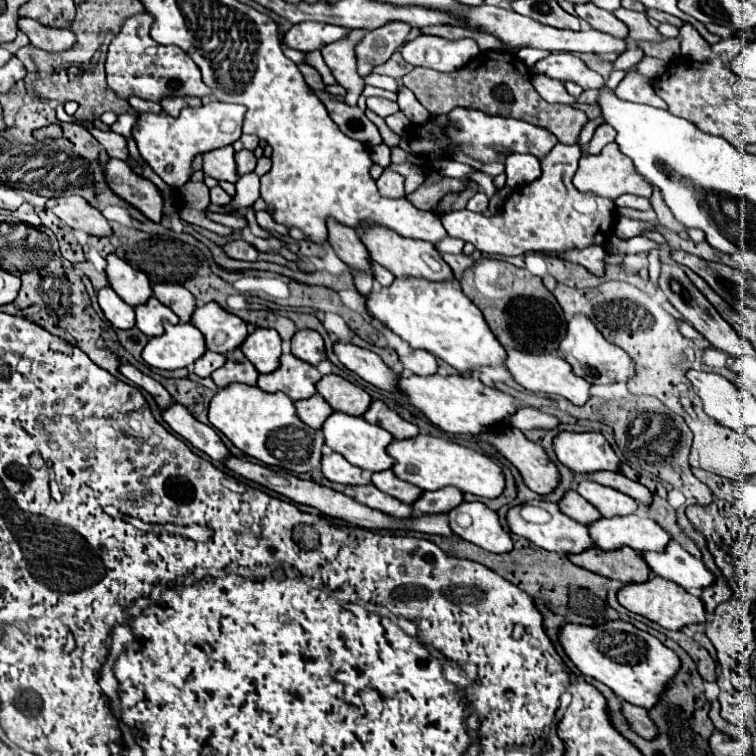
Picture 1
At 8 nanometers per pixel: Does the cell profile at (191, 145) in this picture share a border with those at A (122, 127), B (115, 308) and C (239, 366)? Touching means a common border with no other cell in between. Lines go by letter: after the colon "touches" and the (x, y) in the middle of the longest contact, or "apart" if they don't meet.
A: touches (133, 127)
B: apart
C: apart

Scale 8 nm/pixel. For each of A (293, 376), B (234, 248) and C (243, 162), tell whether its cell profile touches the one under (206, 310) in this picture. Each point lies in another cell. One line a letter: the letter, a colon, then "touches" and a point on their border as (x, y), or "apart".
A: apart
B: apart
C: apart

